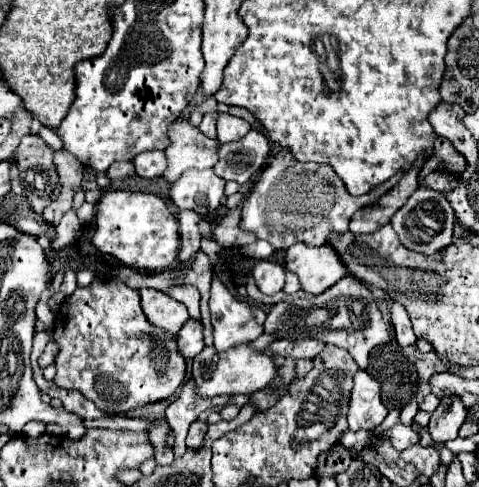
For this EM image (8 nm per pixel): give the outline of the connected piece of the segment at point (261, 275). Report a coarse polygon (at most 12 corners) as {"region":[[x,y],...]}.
{"region":[[257,262],[253,278],[263,294],[275,294],[285,284],[285,268]]}

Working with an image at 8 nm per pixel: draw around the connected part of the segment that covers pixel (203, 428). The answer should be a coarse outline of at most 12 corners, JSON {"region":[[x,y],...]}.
{"region":[[195,420],[187,434],[187,446],[199,448],[203,444],[207,422]]}

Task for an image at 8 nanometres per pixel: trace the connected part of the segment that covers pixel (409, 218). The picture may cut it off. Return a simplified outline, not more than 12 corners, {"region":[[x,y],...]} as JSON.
{"region":[[419,186],[391,226],[403,246],[429,256],[453,242],[443,194]]}

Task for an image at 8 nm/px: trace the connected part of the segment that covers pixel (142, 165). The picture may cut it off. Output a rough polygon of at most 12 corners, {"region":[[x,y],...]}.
{"region":[[161,150],[133,158],[137,176],[157,178],[167,160]]}

